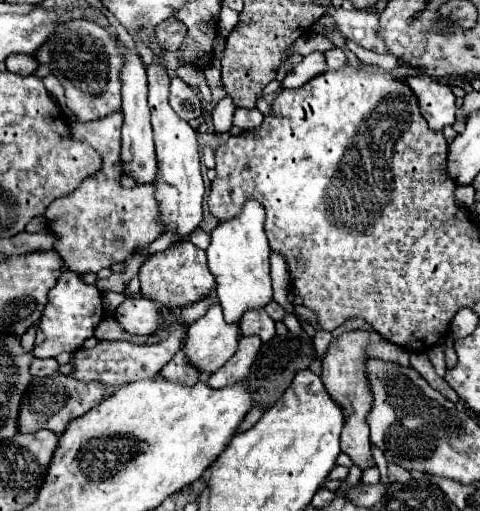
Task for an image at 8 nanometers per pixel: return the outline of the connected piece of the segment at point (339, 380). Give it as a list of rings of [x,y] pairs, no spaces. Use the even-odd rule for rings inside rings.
[[[355,329],[355,331],[345,331],[337,339],[331,341],[327,353],[323,355],[323,371],[321,379],[325,383],[327,393],[339,401],[347,415],[347,423],[341,431],[341,451],[347,453],[355,465],[361,469],[373,465],[371,457],[371,441],[369,441],[369,425],[367,425],[367,415],[373,405],[373,393],[371,385],[367,379],[367,347],[369,347],[369,333],[365,329]]]

